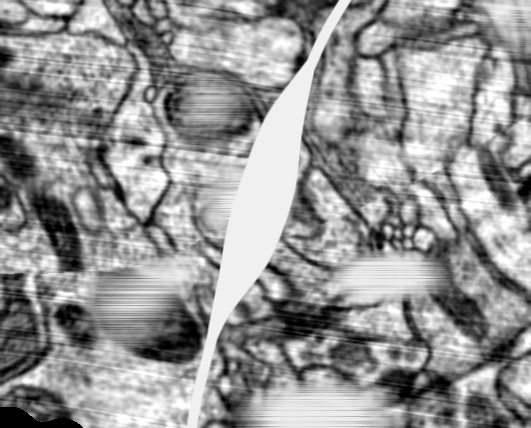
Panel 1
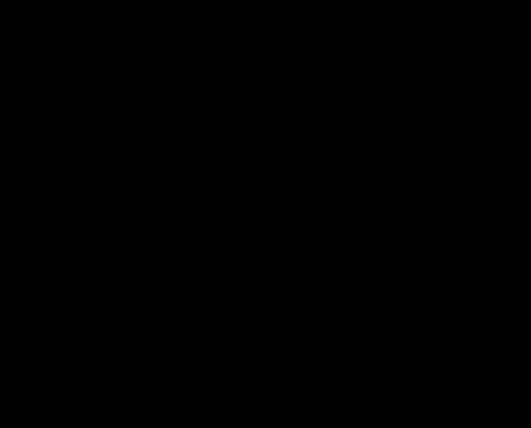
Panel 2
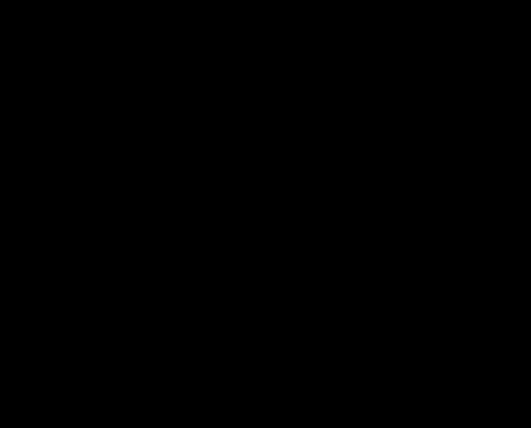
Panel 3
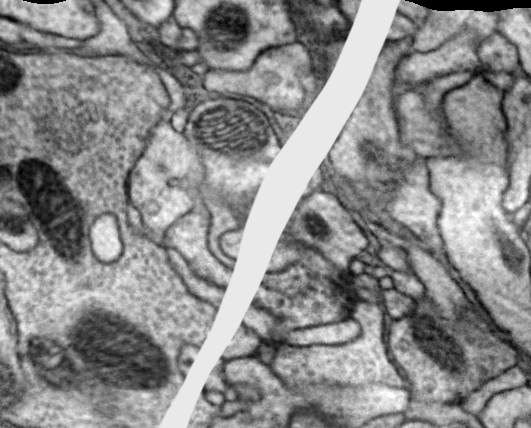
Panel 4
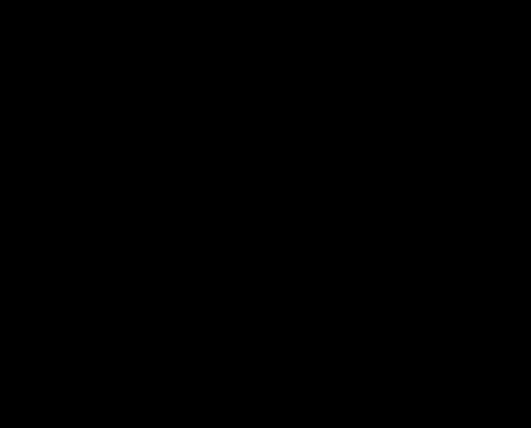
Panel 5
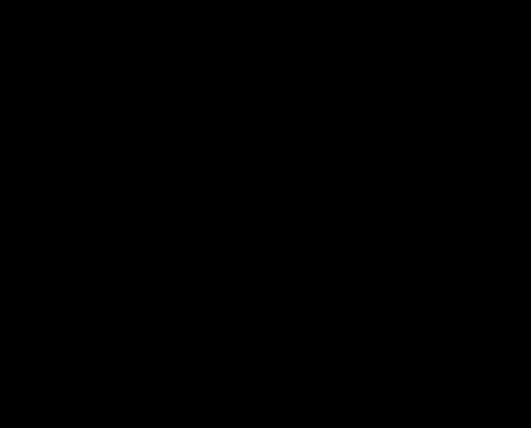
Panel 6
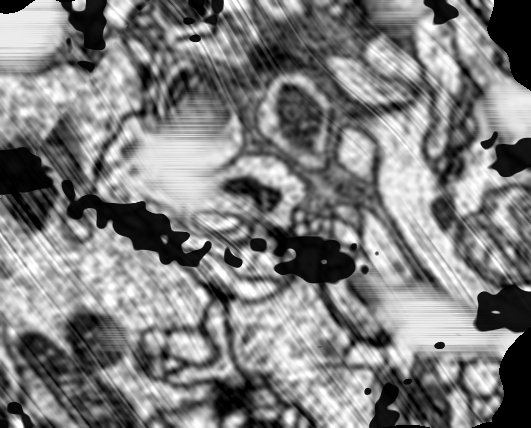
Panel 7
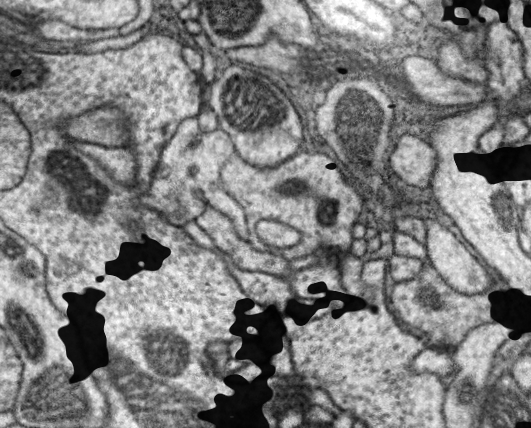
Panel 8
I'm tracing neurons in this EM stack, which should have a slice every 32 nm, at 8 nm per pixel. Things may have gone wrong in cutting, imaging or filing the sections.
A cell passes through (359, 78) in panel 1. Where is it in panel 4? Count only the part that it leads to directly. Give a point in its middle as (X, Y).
(424, 131)

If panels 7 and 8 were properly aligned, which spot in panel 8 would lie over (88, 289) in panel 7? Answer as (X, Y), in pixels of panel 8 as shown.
(152, 296)

